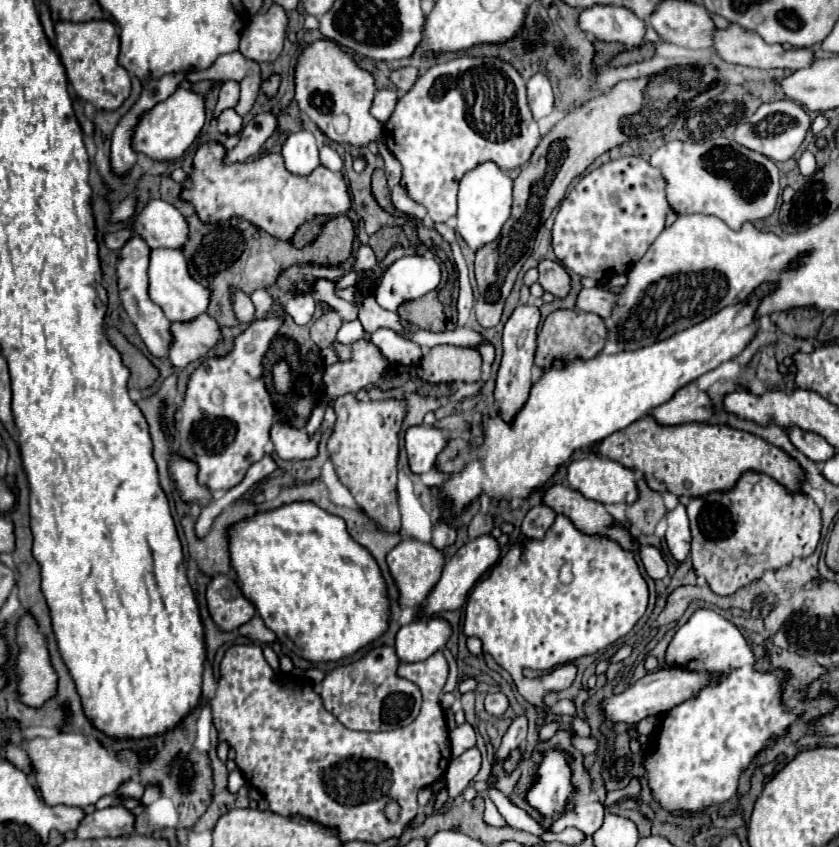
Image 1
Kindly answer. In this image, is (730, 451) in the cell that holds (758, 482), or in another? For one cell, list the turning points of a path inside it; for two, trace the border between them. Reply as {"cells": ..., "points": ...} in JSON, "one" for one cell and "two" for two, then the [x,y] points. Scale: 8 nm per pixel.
{"cells":"two","points":[[698,497],[708,495],[708,493],[714,491],[729,491],[738,481],[738,477],[744,471],[749,470],[769,475],[792,493],[801,490]]}

